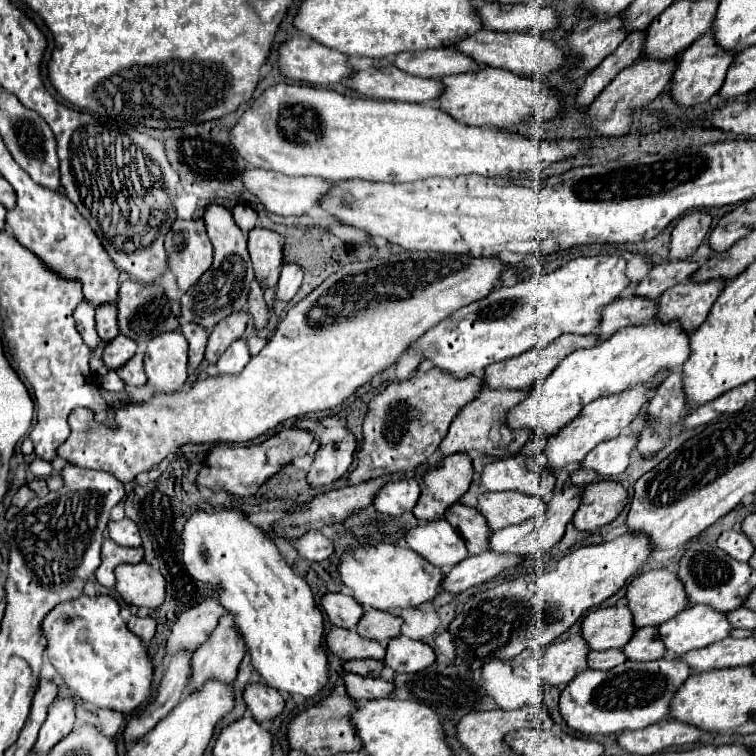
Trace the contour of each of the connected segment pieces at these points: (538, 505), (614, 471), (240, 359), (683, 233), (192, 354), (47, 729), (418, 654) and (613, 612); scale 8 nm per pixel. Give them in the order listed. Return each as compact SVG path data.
M483 492L479 494L481 514L487 518L491 530L499 530L511 524L521 524L547 510L547 504L537 496L511 492Z
M621 434L613 440L599 444L581 462L583 468L593 468L601 476L623 474L629 466L629 454L637 444L637 434Z
M239 338L219 358L217 372L219 374L239 374L245 368L245 364L249 362L249 358L251 358L251 354L249 354L249 346L247 346L247 338Z
M691 210L687 212L671 232L671 260L689 258L699 244L705 240L711 228L711 214L707 210Z
M185 324L181 328L181 332L183 332L183 336L189 342L189 368L195 370L201 364L203 356L205 356L207 332L201 326L195 326L195 324Z
M59 698L51 704L47 720L41 726L39 732L39 740L33 746L35 752L45 752L51 750L51 746L55 742L59 742L61 738L65 738L75 724L75 702L71 698Z
M399 636L389 642L385 666L393 672L419 672L435 662L435 652L427 642Z
M625 604L591 610L583 620L583 638L591 650L623 648L633 634L633 614Z

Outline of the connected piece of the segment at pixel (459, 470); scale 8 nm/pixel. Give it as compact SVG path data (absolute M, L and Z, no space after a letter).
M455 454L455 458L437 462L427 472L415 470L415 474L417 482L423 486L423 494L413 514L421 522L433 522L441 520L443 514L469 490L473 480L473 466L467 454Z

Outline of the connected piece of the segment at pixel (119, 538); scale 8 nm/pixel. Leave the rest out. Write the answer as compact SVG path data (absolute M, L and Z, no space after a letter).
M123 518L119 522L109 522L109 536L119 544L119 546L141 546L141 536L139 528L133 520Z

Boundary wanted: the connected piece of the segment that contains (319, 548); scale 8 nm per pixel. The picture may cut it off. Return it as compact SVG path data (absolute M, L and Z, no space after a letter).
M315 530L315 534L307 534L307 538L299 538L299 542L293 542L293 546L297 548L299 556L313 562L327 560L335 552L333 542L325 538L319 530Z

